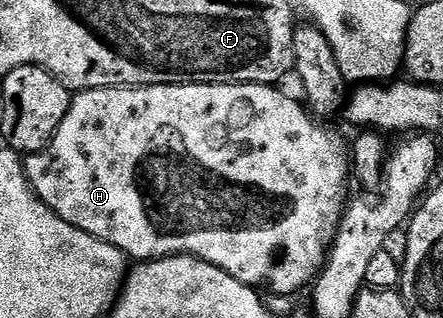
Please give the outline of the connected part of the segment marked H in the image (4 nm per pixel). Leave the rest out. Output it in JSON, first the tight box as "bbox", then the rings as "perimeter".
{"bbox":[24,84,350,298],"perimeter":[[[151,84],[145,88],[95,88],[94,90],[78,92],[73,95],[70,110],[66,114],[66,118],[62,120],[62,126],[58,126],[54,138],[41,152],[33,152],[24,160],[24,173],[27,174],[32,189],[36,191],[38,198],[42,198],[42,202],[46,202],[46,206],[50,206],[50,210],[54,210],[54,214],[58,214],[58,218],[70,222],[70,226],[74,226],[78,230],[86,230],[86,234],[90,234],[102,242],[110,242],[110,246],[118,246],[118,250],[122,250],[124,255],[133,261],[161,260],[164,256],[196,256],[199,260],[205,260],[222,270],[226,270],[226,274],[238,278],[238,282],[251,284],[257,290],[263,289],[263,284],[268,284],[269,293],[275,294],[277,297],[292,298],[296,296],[295,292],[302,291],[304,287],[307,289],[315,281],[324,266],[324,261],[328,259],[338,222],[344,216],[346,207],[344,187],[347,186],[348,180],[350,184],[350,160],[346,155],[346,144],[344,148],[343,142],[338,137],[331,136],[320,125],[323,123],[313,119],[299,99],[297,99],[298,101],[291,100],[286,93],[279,92],[280,90],[279,87],[271,84]]]}

